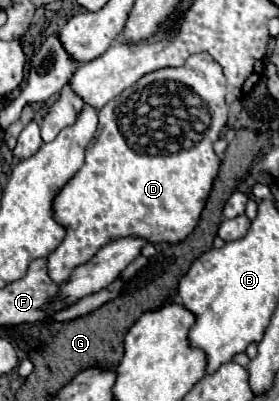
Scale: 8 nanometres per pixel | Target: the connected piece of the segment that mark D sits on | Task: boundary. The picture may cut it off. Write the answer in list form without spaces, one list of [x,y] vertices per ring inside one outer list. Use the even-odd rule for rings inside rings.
[[[197,55],[193,59],[187,59],[185,65],[181,67],[167,67],[167,69],[159,69],[153,73],[147,73],[145,77],[141,77],[137,83],[133,83],[129,89],[125,89],[121,95],[117,95],[115,99],[111,99],[101,111],[99,111],[99,129],[97,129],[97,137],[93,143],[89,143],[89,147],[85,149],[85,163],[83,167],[67,181],[67,185],[55,195],[53,199],[53,217],[57,219],[57,223],[61,223],[65,227],[65,239],[61,241],[61,245],[47,257],[47,265],[49,265],[49,277],[55,283],[61,283],[61,279],[65,279],[65,275],[69,275],[69,271],[73,271],[73,267],[79,267],[81,263],[87,263],[103,245],[107,245],[113,239],[119,237],[143,237],[149,243],[179,243],[183,241],[197,225],[199,215],[205,207],[207,195],[211,191],[211,185],[217,177],[219,171],[219,157],[213,151],[213,143],[219,139],[219,133],[223,129],[223,125],[227,123],[227,105],[225,105],[225,77],[221,67],[209,59],[209,55]],[[139,151],[171,151],[171,153],[139,153]]]

